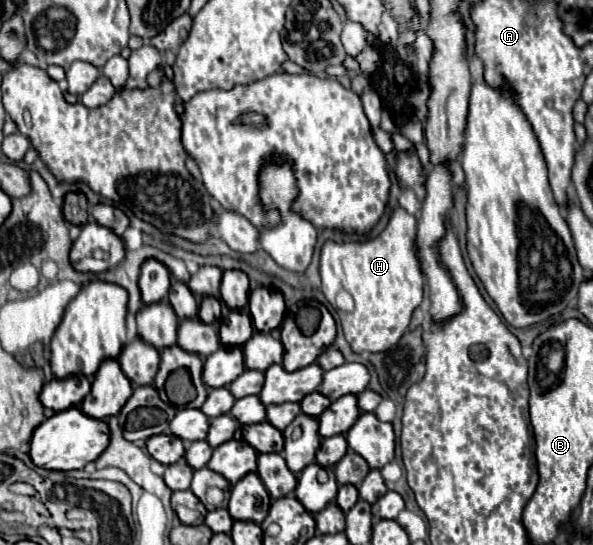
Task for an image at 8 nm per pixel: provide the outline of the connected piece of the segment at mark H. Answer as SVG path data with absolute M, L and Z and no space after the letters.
M397 205L391 215L387 227L373 239L365 241L325 241L321 247L321 259L319 259L319 275L321 275L321 291L327 297L329 303L335 303L337 287L345 289L353 295L355 309L351 313L339 313L341 325L345 339L353 347L355 353L379 353L385 349L391 349L399 339L401 333L407 331L411 315L415 307L421 305L423 301L423 271L421 263L417 257L417 247L415 247L415 237L417 237L417 219L407 213L401 205Z

